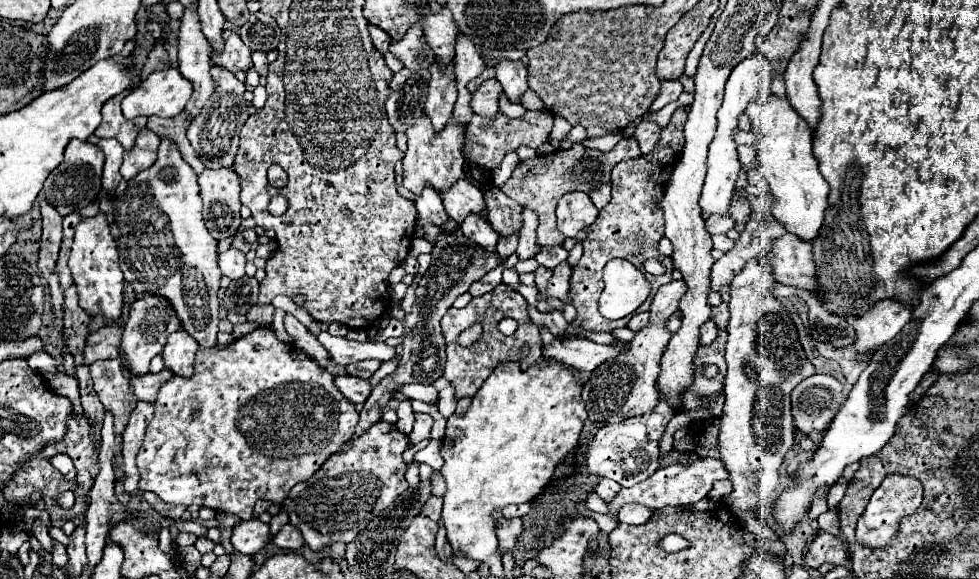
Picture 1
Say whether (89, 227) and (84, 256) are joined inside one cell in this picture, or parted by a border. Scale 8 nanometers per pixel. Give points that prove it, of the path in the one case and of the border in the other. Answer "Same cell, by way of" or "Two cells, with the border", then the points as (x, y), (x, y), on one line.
Same cell, by way of (88, 242)

